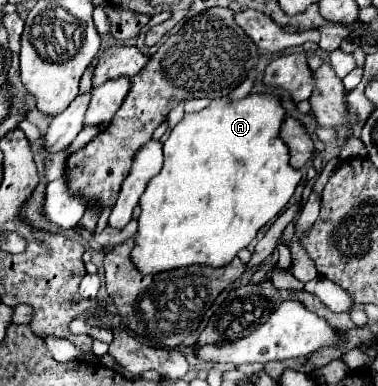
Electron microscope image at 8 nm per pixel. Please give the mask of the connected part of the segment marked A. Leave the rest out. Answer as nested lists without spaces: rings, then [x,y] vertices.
[[[251,93],[237,101],[229,97],[213,99],[209,107],[187,113],[173,127],[169,139],[163,143],[163,169],[149,181],[139,201],[139,231],[131,259],[141,273],[149,275],[195,263],[223,267],[231,263],[237,251],[245,249],[255,239],[265,223],[283,211],[301,181],[301,173],[289,163],[287,145],[279,139],[283,119],[285,109],[279,95]]]

